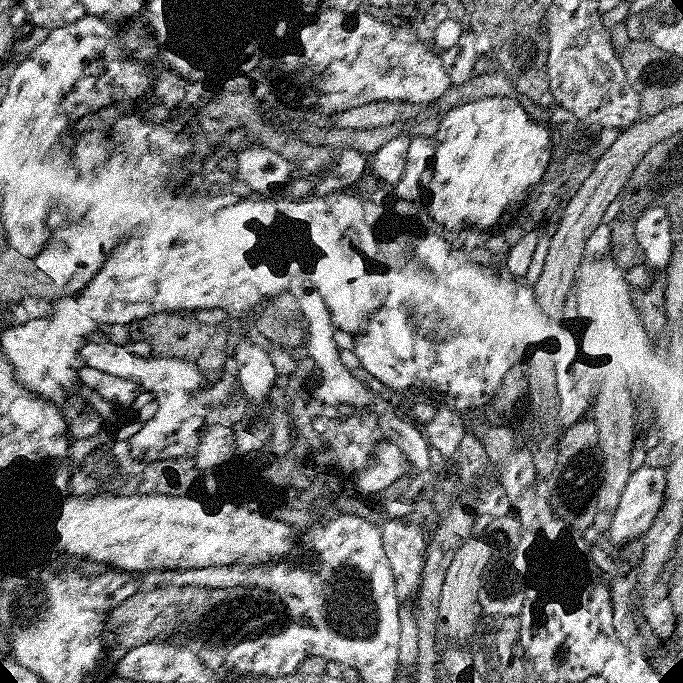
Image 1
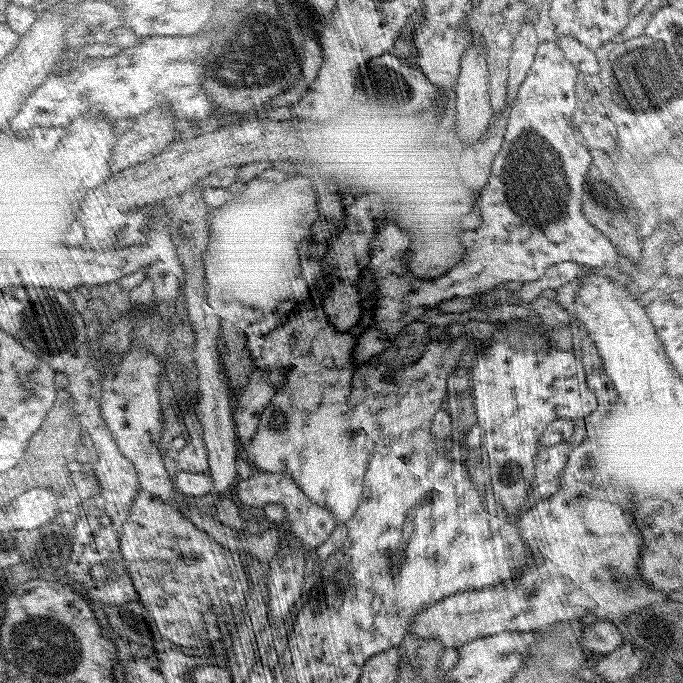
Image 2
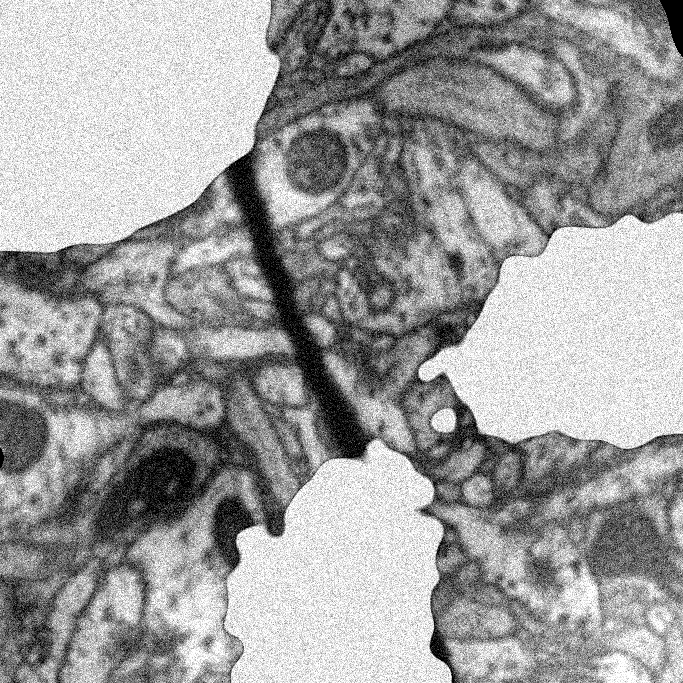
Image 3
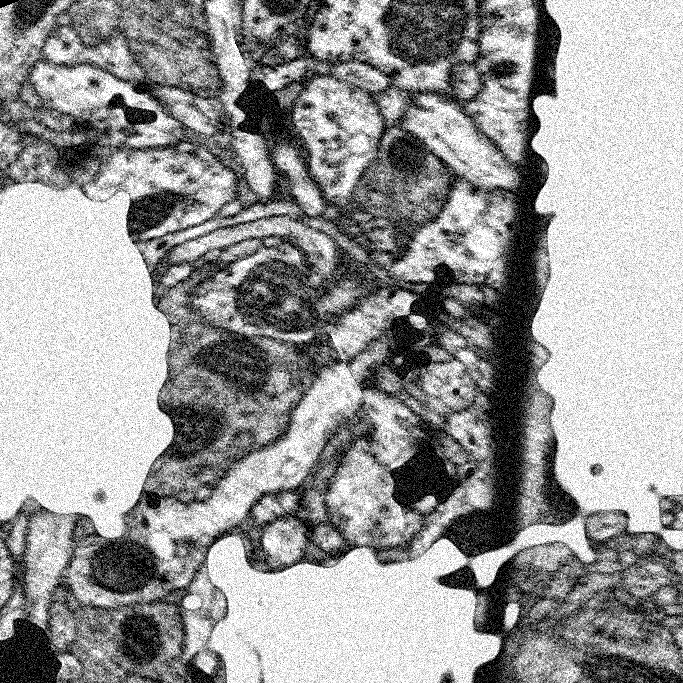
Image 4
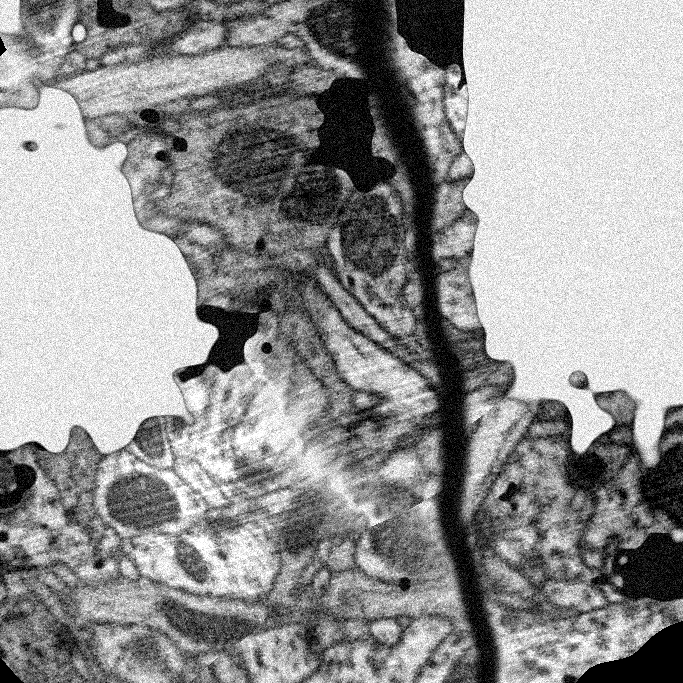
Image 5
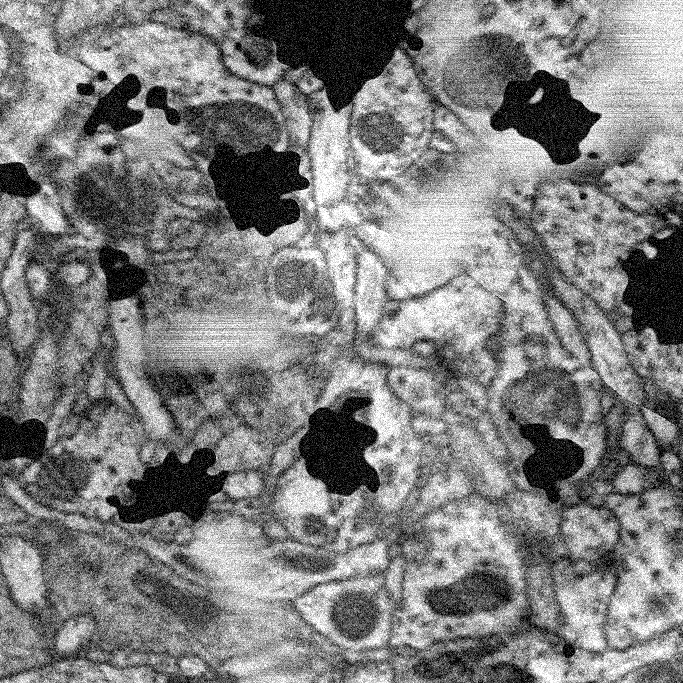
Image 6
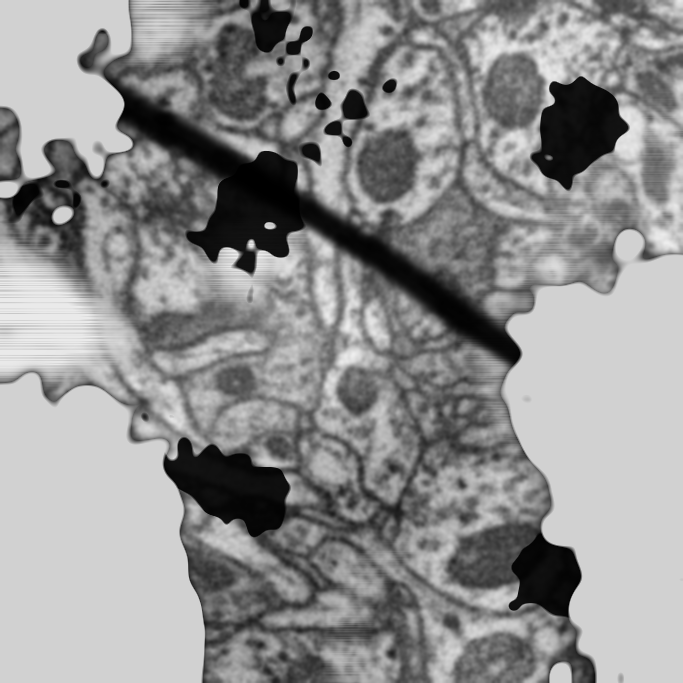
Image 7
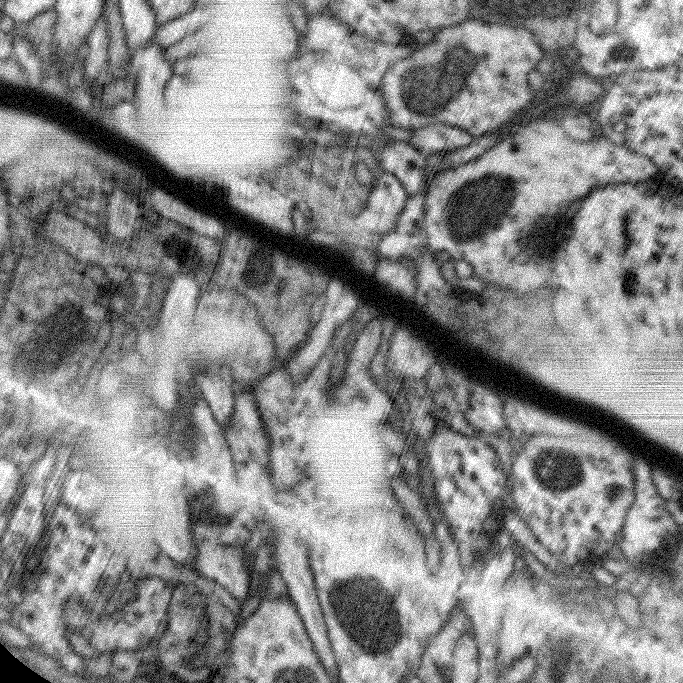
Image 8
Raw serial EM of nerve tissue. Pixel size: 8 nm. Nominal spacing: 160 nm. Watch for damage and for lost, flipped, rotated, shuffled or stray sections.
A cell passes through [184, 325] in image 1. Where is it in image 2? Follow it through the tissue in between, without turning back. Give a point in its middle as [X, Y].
[460, 406]

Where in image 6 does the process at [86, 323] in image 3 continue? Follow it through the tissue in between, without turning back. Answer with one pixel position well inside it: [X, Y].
[498, 72]

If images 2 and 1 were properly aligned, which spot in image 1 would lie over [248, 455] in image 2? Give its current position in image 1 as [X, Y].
[356, 203]

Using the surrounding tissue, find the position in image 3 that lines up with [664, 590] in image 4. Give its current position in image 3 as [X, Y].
[636, 11]

